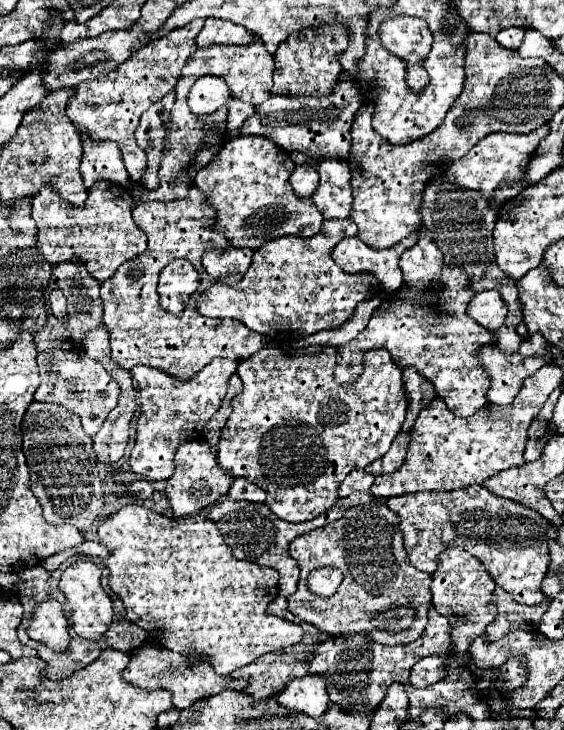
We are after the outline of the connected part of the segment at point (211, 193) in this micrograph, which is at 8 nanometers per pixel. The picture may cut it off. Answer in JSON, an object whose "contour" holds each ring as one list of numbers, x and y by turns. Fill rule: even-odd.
{"contour":[[238,136,228,140,222,146,222,152,198,172,194,178,194,186,206,194,206,204,216,212,212,228,216,232,222,232,222,236,228,238,228,242,234,248,250,248,258,250,264,242,282,238,282,236,298,236,298,238,312,238,322,228,322,214,318,212,312,198,300,198,290,188,290,174,294,170,294,160,288,152,282,152,278,144,270,144,264,136]]}

